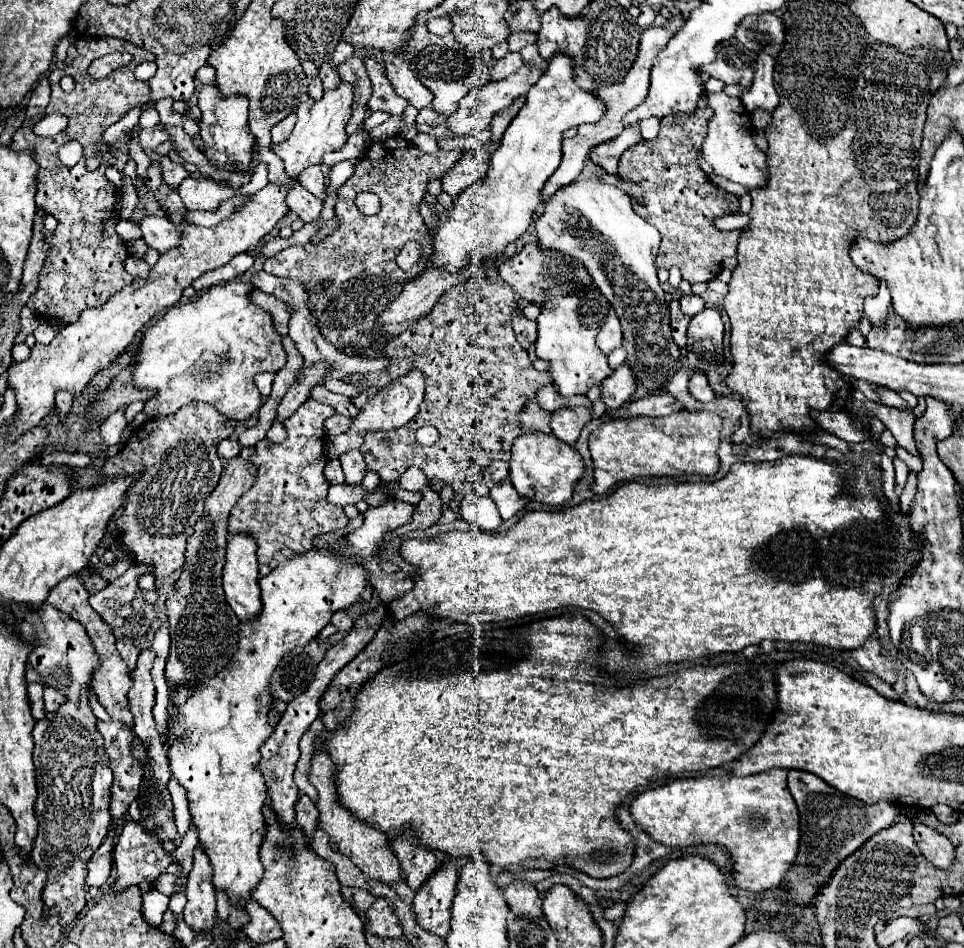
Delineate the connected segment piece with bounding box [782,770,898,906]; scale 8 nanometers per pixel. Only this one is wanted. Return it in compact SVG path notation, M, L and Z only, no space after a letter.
M790 770L788 772L788 790L796 800L800 810L800 852L784 876L782 884L792 894L794 902L806 906L812 902L818 888L828 880L832 870L850 856L856 848L860 848L872 834L880 832L894 824L898 816L898 808L888 802L878 802L874 806L866 806L850 796L840 794L836 788L828 786L822 778L808 774L804 770Z

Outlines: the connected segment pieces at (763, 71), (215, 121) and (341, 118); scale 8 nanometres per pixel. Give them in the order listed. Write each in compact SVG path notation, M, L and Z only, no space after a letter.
M760 52L756 58L756 72L754 72L754 82L750 90L742 96L742 104L746 110L754 108L764 108L764 110L774 110L780 102L780 96L776 92L774 84L774 58L766 52Z
M202 84L198 88L198 106L202 110L200 118L200 136L204 140L204 154L212 166L234 164L240 170L246 170L252 160L254 136L248 128L248 98L232 96L224 98L214 84Z
M340 82L338 88L326 90L320 100L308 100L296 108L298 122L292 134L288 136L286 142L272 146L274 152L284 160L284 168L292 180L296 180L296 176L310 164L320 164L320 158L324 152L340 150L346 144L348 140L346 124L350 120L352 100L354 100L354 86L350 82Z

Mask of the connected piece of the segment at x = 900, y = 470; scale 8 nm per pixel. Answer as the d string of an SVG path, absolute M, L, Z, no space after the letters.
M894 458L894 468L896 468L896 494L900 496L902 490L904 490L904 484L906 484L906 478L908 478L910 470L900 458Z

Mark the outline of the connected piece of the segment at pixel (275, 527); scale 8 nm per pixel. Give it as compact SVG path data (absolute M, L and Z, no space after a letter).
M306 400L284 422L288 438L282 444L274 444L264 438L250 456L252 466L256 466L256 484L232 508L228 534L250 534L256 540L260 564L270 564L274 552L282 548L290 548L294 552L310 550L316 536L346 528L348 524L342 508L326 500L330 484L324 478L326 434L322 424L334 414L336 410L332 406Z

